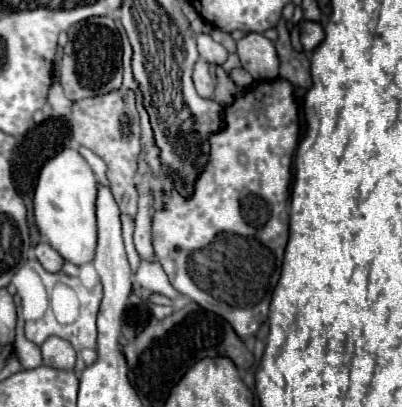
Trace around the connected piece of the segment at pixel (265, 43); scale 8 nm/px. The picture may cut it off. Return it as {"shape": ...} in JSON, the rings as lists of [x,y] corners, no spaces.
{"shape":[[[248,34],[246,38],[238,40],[238,56],[242,68],[252,74],[256,82],[266,82],[278,78],[278,54],[274,42],[262,34]]]}

